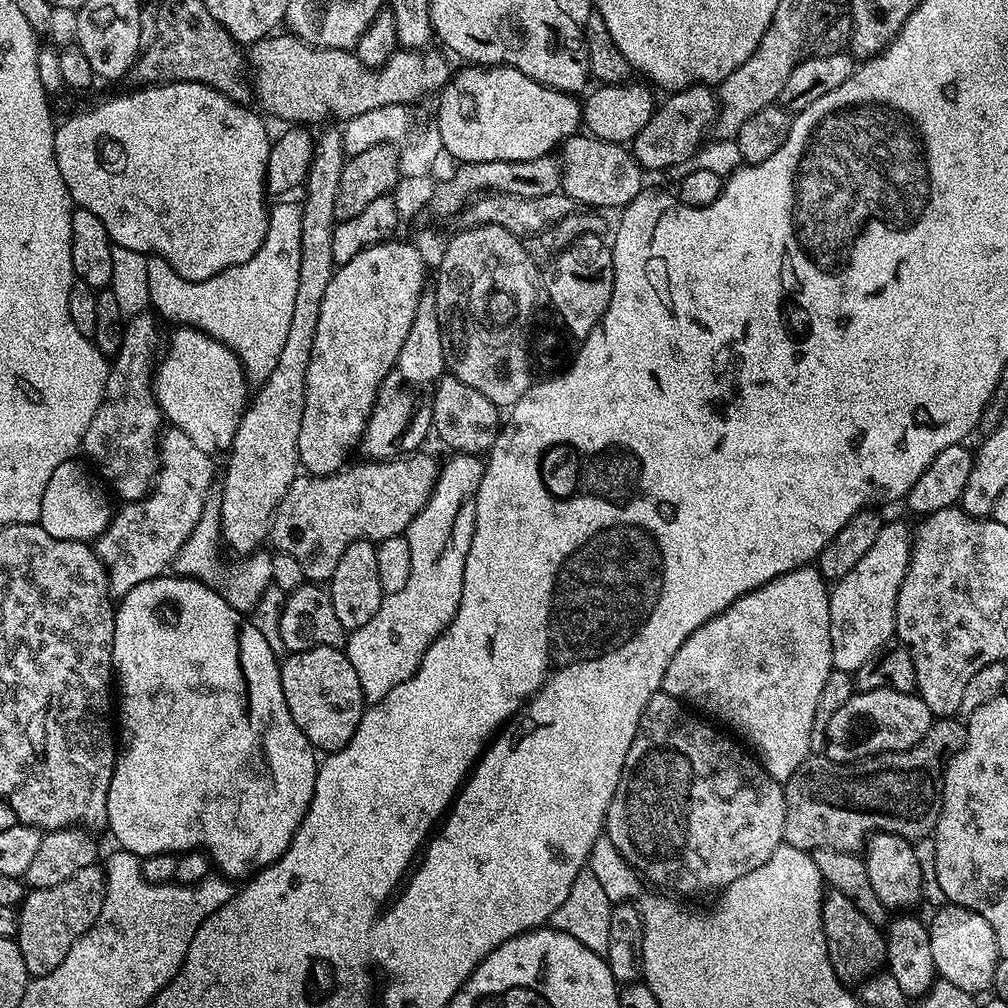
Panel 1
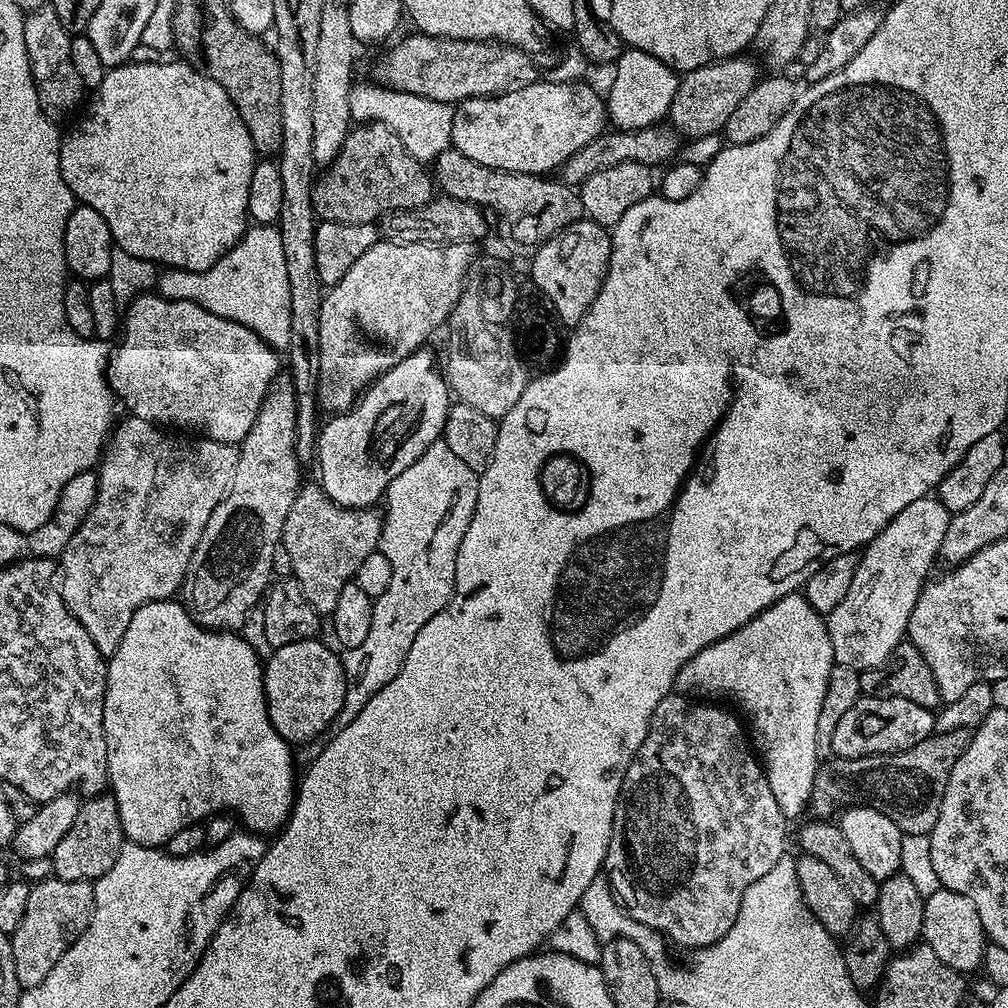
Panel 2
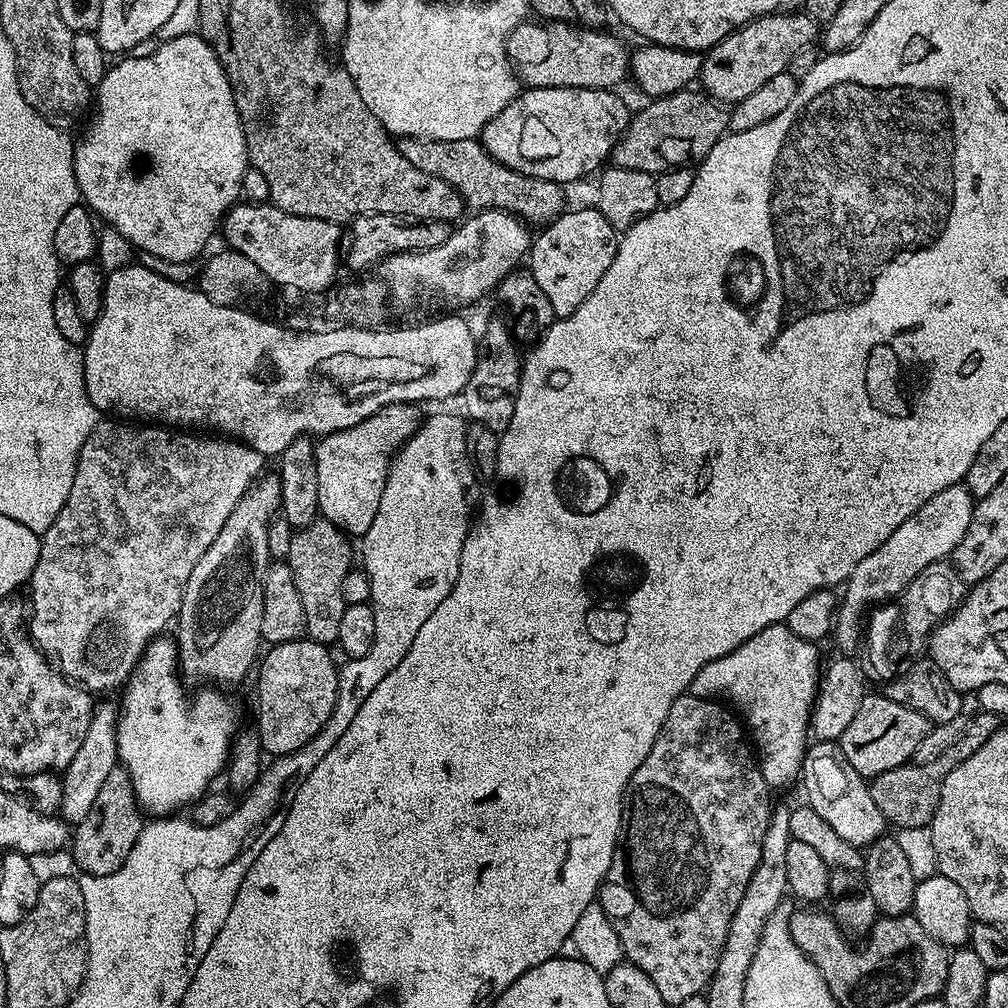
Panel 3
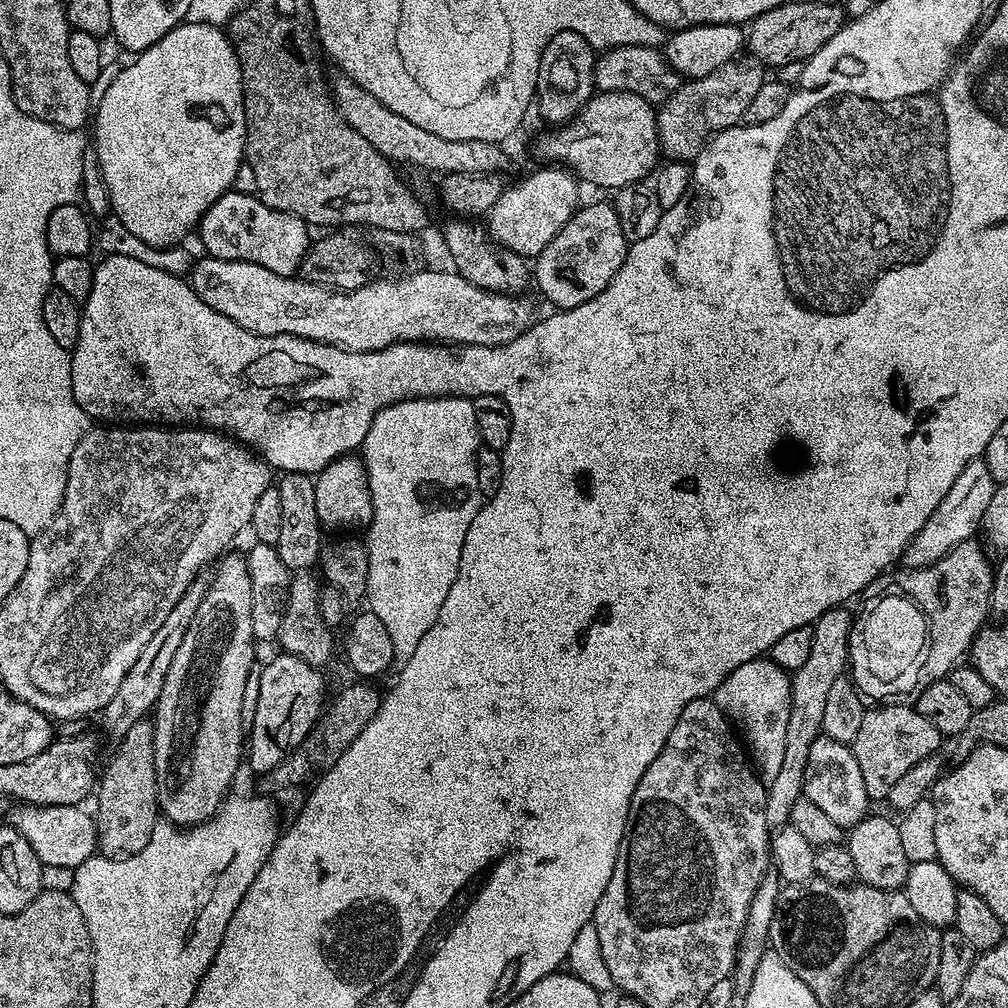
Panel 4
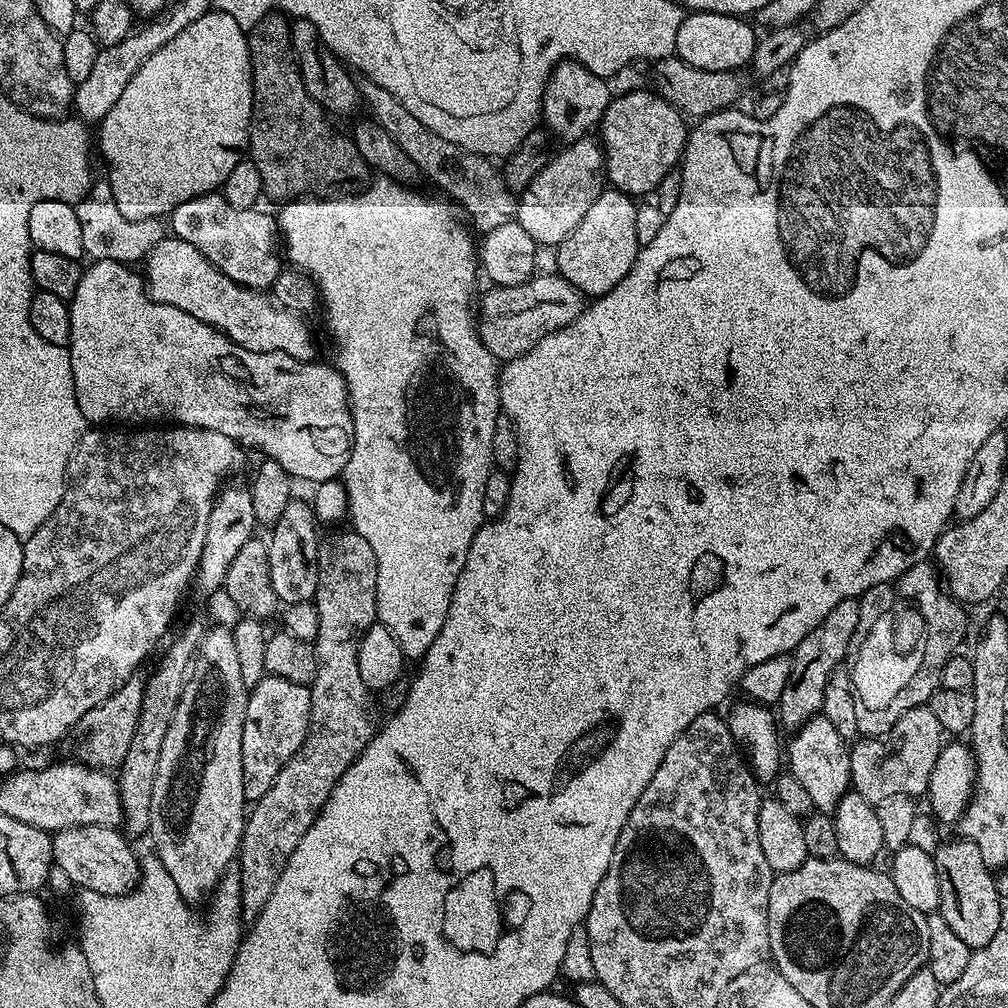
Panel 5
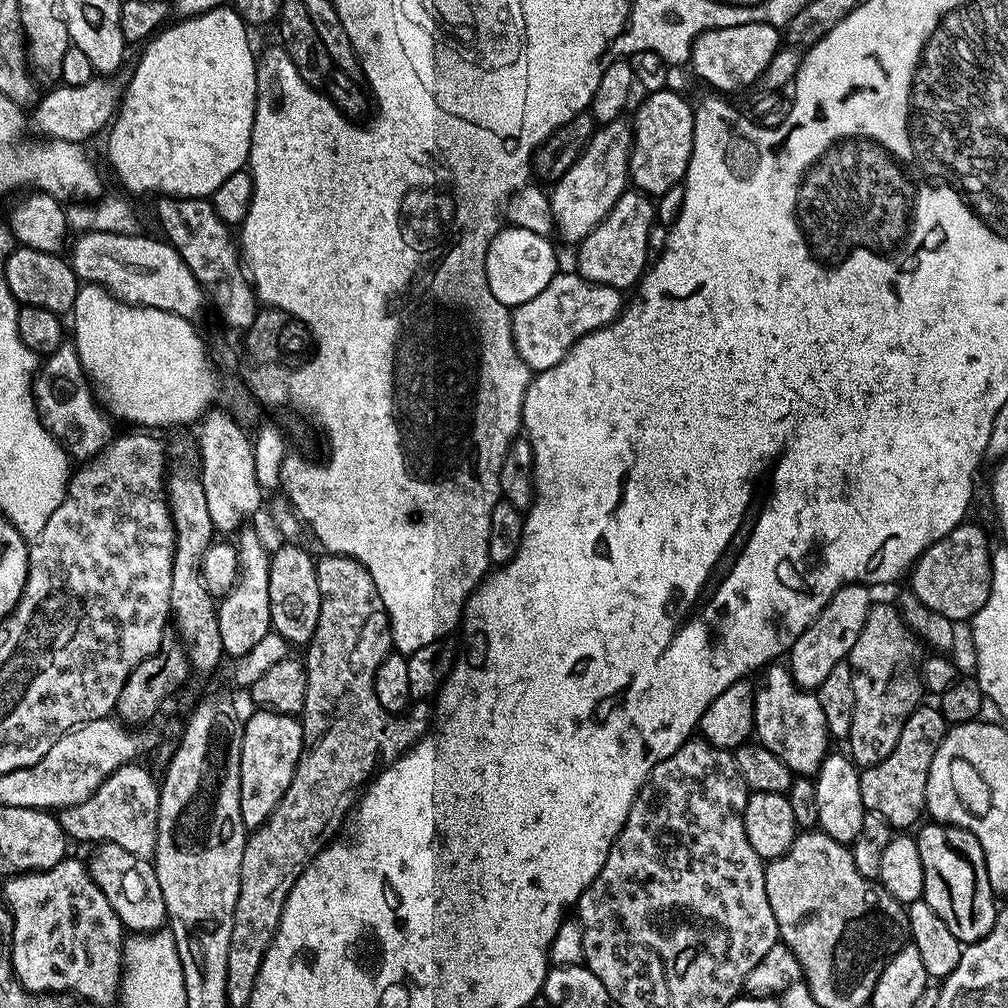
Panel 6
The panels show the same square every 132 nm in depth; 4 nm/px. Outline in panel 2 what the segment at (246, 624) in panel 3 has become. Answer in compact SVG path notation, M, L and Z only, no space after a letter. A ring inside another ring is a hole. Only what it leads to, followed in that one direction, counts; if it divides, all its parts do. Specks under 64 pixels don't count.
M281 374L269 383L266 398L258 410L258 418L254 418L250 434L246 434L238 447L238 466L234 470L228 494L222 502L218 502L214 514L210 514L210 522L206 522L206 530L202 530L202 538L188 567L190 587L187 592L192 599L190 611L192 617L209 630L240 630L247 622L248 615L255 608L257 611L274 580L274 550L284 539L286 514L290 514L290 506L294 506L294 498L302 487L302 462L296 457L295 390L290 375Z

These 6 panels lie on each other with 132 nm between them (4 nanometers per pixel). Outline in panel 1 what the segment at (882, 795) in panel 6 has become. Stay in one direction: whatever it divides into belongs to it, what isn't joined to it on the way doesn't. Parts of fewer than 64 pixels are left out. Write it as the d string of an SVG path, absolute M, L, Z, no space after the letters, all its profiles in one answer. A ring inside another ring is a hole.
M889 688L856 692L850 702L830 718L823 755L835 764L854 764L883 752L901 752L919 744L926 730L930 730L933 719L931 710L919 694Z

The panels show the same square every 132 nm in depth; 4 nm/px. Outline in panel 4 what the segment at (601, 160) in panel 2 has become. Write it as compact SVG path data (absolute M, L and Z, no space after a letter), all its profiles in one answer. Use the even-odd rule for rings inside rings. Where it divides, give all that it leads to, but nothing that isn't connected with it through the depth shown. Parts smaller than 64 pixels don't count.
M737 58L726 66L718 66L718 70L706 74L706 78L685 79L680 89L665 104L659 105L656 125L660 150L669 161L695 161L713 136L743 121L746 106L750 106L754 94L762 90L766 79L765 69L755 59L744 59Z

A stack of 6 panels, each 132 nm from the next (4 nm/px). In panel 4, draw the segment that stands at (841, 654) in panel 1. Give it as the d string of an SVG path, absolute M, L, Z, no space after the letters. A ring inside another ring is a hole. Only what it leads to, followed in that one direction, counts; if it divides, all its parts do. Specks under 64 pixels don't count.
M983 458L970 462L962 474L958 474L958 482L950 486L950 494L938 502L938 510L926 518L922 530L914 534L914 538L908 543L902 557L905 569L929 568L931 564L937 564L950 550L954 550L963 542L971 540L981 531L986 514L986 506L990 506L990 498L996 493L996 481L993 480L990 470Z

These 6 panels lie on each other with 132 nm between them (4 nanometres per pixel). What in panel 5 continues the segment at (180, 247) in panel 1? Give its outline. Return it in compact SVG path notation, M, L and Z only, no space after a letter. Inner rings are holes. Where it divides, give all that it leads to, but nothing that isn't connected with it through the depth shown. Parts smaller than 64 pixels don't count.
M210 10L198 22L190 22L178 38L166 42L162 50L158 50L140 67L138 74L130 78L130 86L122 90L122 98L114 102L114 110L106 114L104 120L99 121L100 128L100 152L108 163L106 179L113 188L114 202L123 217L132 220L154 219L167 217L182 202L186 202L195 196L205 196L207 192L217 191L223 184L227 175L230 174L236 163L242 159L241 150L248 147L248 127L252 124L252 59L248 53L248 38L246 29L238 26L230 14L219 10Z

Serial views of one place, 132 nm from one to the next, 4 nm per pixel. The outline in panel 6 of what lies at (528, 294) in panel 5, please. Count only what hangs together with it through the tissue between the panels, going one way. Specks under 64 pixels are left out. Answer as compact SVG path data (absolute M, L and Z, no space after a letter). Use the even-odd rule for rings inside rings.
M561 271L542 290L542 294L511 309L512 337L518 354L533 372L545 372L562 362L562 358L586 334L604 328L624 311L626 303L621 289L605 284L591 284L575 271Z

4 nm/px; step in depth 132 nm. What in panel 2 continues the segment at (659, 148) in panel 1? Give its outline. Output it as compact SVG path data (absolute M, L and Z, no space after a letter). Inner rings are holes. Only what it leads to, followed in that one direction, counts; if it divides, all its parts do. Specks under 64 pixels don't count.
M747 55L729 56L726 60L715 60L713 64L690 70L680 76L678 94L670 106L667 119L681 137L712 136L723 133L730 114L750 94L756 84L756 64L747 60Z

